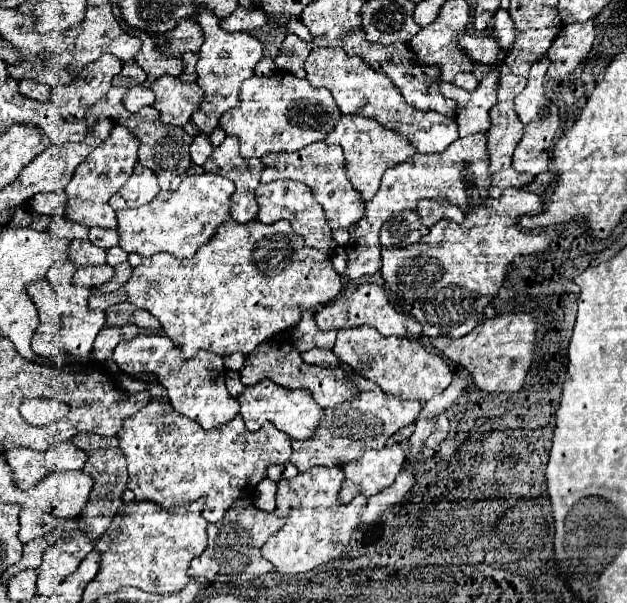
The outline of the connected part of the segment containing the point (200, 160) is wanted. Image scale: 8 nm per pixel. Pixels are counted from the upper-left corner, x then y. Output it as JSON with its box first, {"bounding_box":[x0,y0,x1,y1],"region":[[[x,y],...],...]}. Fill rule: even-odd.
{"bounding_box":[190,134,214,166],"region":[[[198,134],[196,138],[194,138],[194,142],[192,142],[192,146],[190,146],[190,156],[192,156],[192,164],[198,164],[198,166],[202,166],[206,160],[208,160],[208,156],[212,154],[212,150],[214,150],[214,146],[212,146],[212,140],[204,134]]]}

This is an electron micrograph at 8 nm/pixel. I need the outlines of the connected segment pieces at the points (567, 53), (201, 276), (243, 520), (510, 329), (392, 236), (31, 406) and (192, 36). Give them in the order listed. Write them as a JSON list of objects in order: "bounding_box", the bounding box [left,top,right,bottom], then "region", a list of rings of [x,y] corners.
[{"bounding_box":[548,20,596,78],"region":[[[592,20],[586,22],[574,22],[572,26],[562,26],[562,32],[552,42],[548,50],[548,76],[554,78],[566,78],[572,74],[578,64],[588,56],[592,42],[596,36],[596,26]]]},{"bounding_box":[88,220,340,358],"region":[[[230,220],[226,226],[222,226],[222,230],[218,230],[210,244],[202,246],[202,250],[198,250],[198,254],[190,260],[180,260],[172,254],[158,252],[142,260],[142,264],[134,268],[132,278],[116,292],[104,294],[100,288],[90,288],[88,307],[106,310],[118,302],[132,302],[138,308],[150,310],[150,314],[158,318],[164,332],[182,346],[186,358],[192,358],[202,348],[226,356],[234,352],[252,352],[274,332],[286,330],[300,322],[304,310],[314,310],[334,300],[340,292],[340,276],[334,272],[330,256],[322,254],[320,250],[306,248],[302,238],[290,228],[290,222],[278,220],[266,226],[258,220],[246,224]]]},{"bounding_box":[204,498,284,584],"region":[[[240,498],[238,506],[232,506],[226,518],[218,524],[208,524],[208,548],[204,552],[204,578],[218,584],[240,584],[270,572],[274,566],[260,554],[262,544],[278,528],[284,526],[284,518],[276,512],[266,512],[254,506],[250,498]]]},{"bounding_box":[432,312,538,392],"region":[[[530,312],[500,314],[494,320],[484,320],[470,334],[452,340],[448,336],[438,336],[432,340],[432,346],[452,360],[454,364],[464,366],[474,376],[474,384],[486,392],[518,392],[524,384],[524,378],[530,370],[534,358],[538,322]]]},{"bounding_box":[380,212,428,248],"region":[[[398,212],[384,222],[380,230],[380,244],[386,248],[406,248],[426,234],[428,228],[420,224],[418,212]]]},{"bounding_box":[20,398,70,426],"region":[[[36,398],[36,400],[24,400],[20,404],[20,414],[30,426],[44,426],[48,422],[60,420],[70,412],[70,406],[64,402],[58,402],[54,398]]]},{"bounding_box":[166,20,204,58],"region":[[[194,20],[178,22],[178,26],[166,36],[172,40],[172,46],[166,50],[166,54],[174,58],[178,58],[182,52],[198,52],[204,42],[202,30]]]}]

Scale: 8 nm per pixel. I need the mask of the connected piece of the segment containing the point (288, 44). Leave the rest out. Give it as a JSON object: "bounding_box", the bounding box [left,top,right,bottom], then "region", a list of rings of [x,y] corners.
{"bounding_box":[276,32,312,78],"region":[[[288,32],[282,50],[280,50],[280,58],[276,58],[276,66],[282,72],[294,74],[296,78],[306,78],[306,70],[304,70],[304,60],[308,58],[308,54],[312,52],[312,46],[304,40],[300,40],[296,34]]]}

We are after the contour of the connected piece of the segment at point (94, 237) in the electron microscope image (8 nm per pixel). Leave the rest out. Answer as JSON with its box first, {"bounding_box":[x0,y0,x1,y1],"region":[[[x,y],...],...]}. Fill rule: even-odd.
{"bounding_box":[88,228,120,248],"region":[[[90,228],[90,236],[88,236],[90,242],[94,242],[96,246],[102,246],[102,248],[112,248],[112,246],[118,246],[118,240],[120,240],[120,234],[118,230],[108,230],[108,228]]]}

